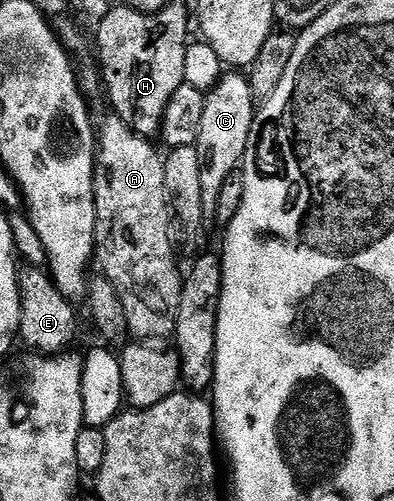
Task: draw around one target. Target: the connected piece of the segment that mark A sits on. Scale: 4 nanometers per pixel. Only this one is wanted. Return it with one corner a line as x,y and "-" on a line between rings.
106,114
105,120
100,120
97,131
97,168
93,170
93,192
95,193
95,209
97,210
97,220
95,221
95,263
101,266
100,274
115,285
115,293
119,293
119,301
123,301
123,313
127,313
127,325
130,336
141,341
165,341
170,338
175,329
175,321
179,317
179,297
181,296
181,284
183,282
183,271
177,268
177,255
173,252
173,239
169,236
169,223
171,224
171,212
169,199
165,194
163,181
163,169
165,160
162,152
157,152
152,147
150,140
144,135
136,135
132,129
115,114

